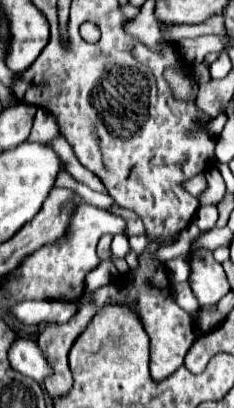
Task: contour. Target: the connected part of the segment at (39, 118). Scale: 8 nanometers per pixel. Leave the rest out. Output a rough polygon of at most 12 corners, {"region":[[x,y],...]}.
{"region":[[38,108],[28,141],[48,143],[58,134],[53,115]]}

